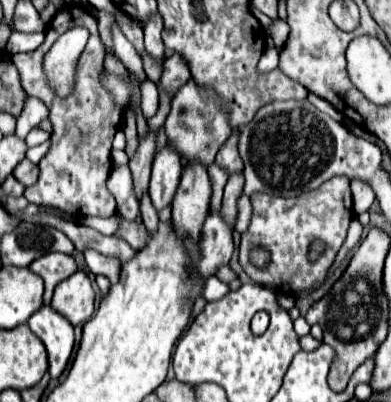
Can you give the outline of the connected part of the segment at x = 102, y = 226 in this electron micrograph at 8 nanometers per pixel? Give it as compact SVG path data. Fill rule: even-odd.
M116 213L112 215L112 219L84 219L84 223L104 235L116 235L118 227L120 227L120 221L122 221L122 215Z

